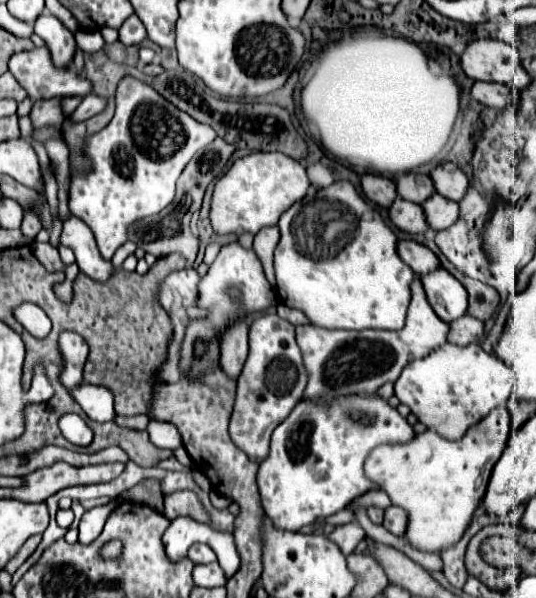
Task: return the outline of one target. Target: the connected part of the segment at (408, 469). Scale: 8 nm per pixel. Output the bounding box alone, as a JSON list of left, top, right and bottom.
[364,410,510,552]

